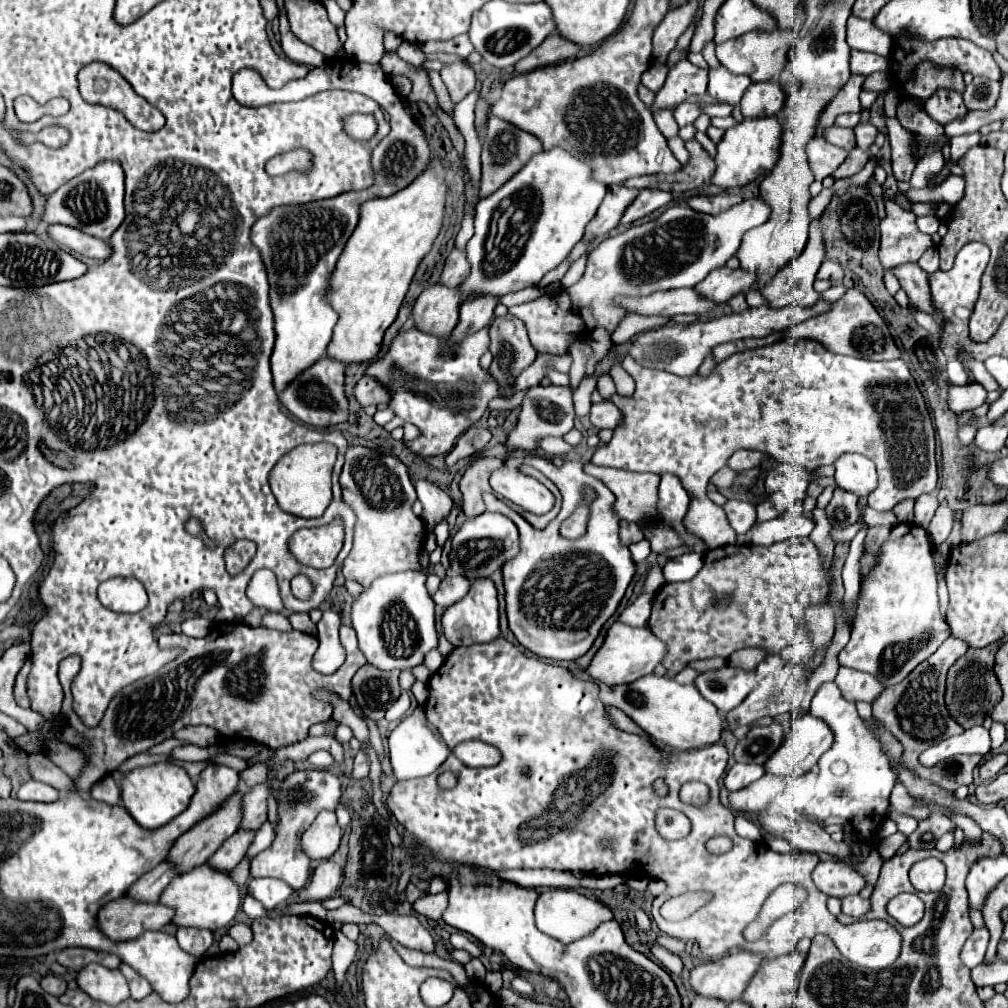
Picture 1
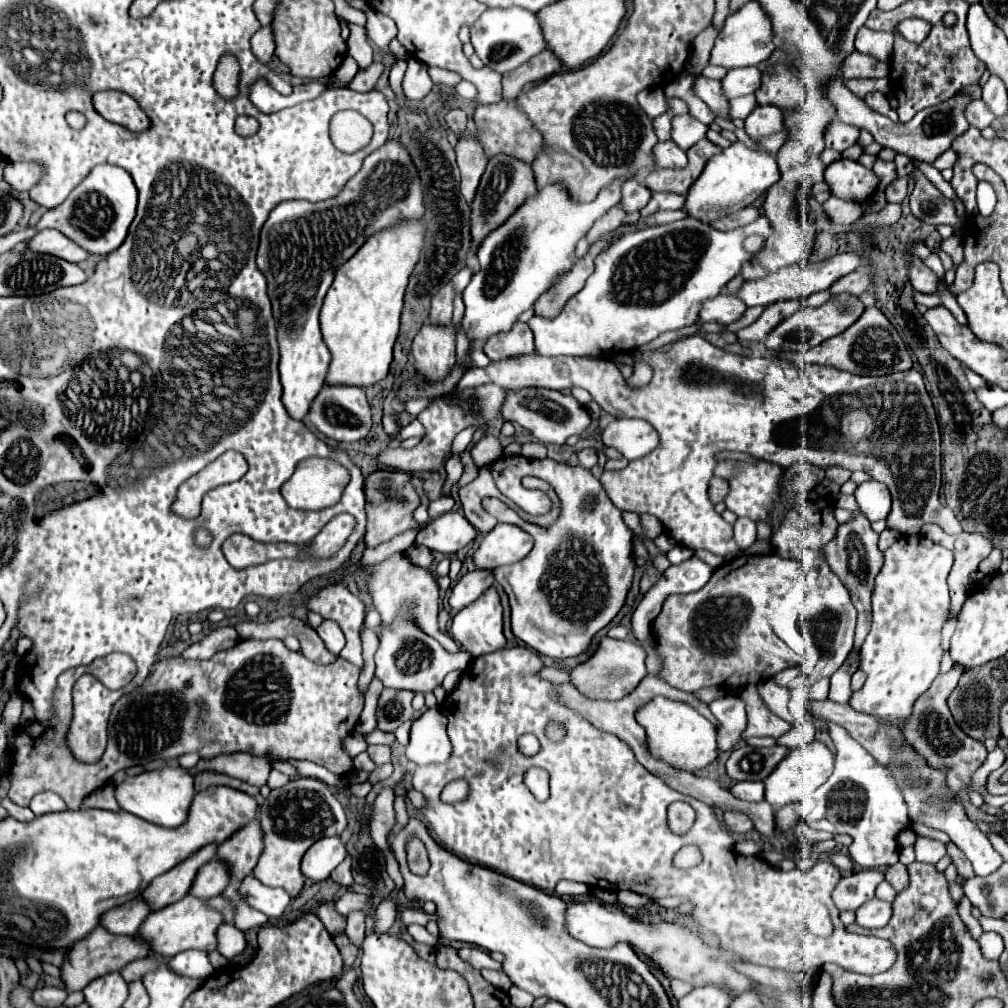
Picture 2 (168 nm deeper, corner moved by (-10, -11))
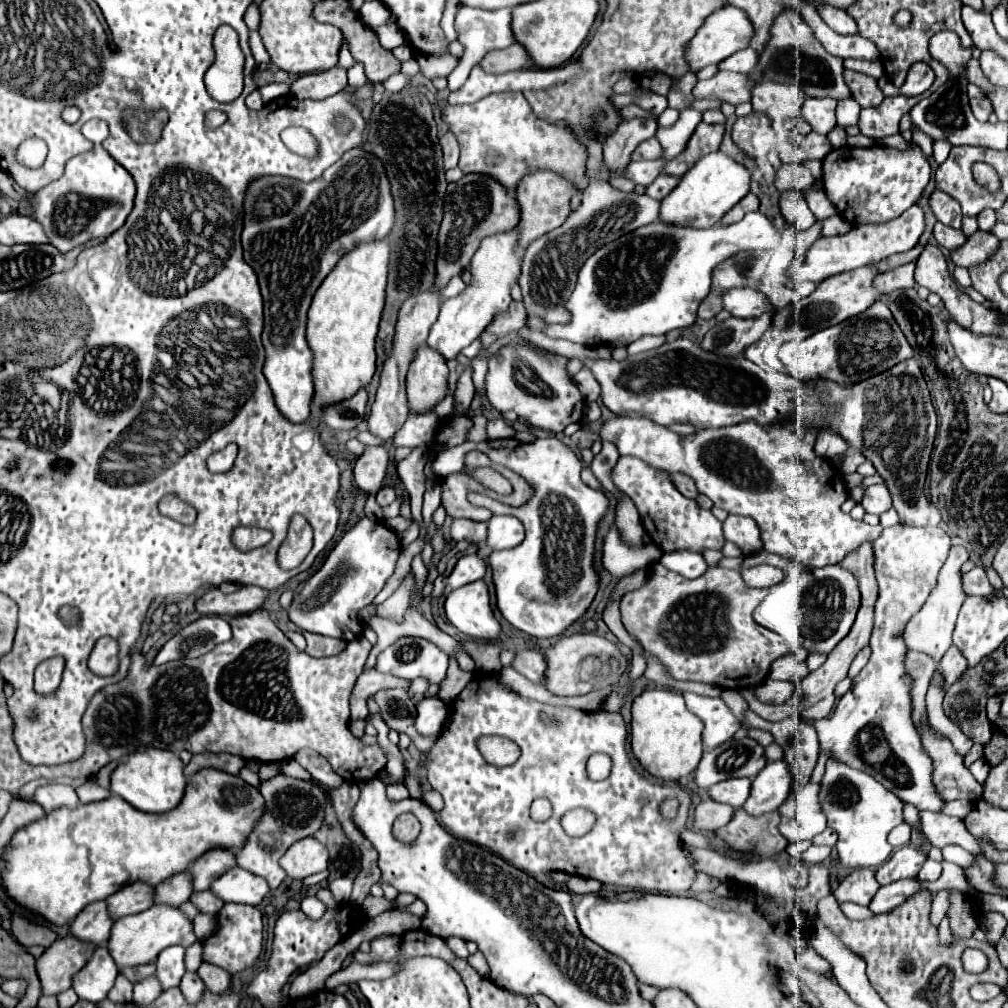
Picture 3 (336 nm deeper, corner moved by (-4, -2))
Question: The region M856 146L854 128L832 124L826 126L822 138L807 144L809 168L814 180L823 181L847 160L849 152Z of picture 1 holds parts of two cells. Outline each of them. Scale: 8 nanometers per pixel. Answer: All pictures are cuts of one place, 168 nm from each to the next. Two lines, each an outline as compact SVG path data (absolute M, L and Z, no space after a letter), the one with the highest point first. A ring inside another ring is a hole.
M837 124L826 126L822 134L822 139L827 141L827 143L832 143L841 149L845 149L847 152L851 152L856 146L854 128L839 126Z
M817 138L810 144L807 144L806 152L809 168L811 168L814 180L816 179L817 181L823 181L827 177L832 176L833 172L849 156L849 152L845 149L841 149L832 143L827 143L822 138Z

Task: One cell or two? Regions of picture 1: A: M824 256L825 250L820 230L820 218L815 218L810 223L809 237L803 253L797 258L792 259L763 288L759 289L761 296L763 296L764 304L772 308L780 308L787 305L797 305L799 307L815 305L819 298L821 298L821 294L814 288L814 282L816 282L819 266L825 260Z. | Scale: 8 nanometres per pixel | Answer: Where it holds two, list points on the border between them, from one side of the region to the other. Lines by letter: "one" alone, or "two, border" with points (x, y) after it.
A: one

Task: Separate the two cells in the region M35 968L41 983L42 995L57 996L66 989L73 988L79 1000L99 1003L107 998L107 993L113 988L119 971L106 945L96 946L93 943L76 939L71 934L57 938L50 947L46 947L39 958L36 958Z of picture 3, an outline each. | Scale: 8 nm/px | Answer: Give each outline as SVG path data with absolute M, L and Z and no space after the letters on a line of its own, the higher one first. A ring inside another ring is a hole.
M71 934L57 938L50 947L46 947L39 958L36 958L35 968L41 983L42 995L57 996L62 991L70 988L72 975L80 971L86 965L91 955L96 951L96 945L76 939Z
M98 945L86 965L72 975L70 988L74 989L79 1000L99 1003L107 998L118 975L118 968L106 945Z

